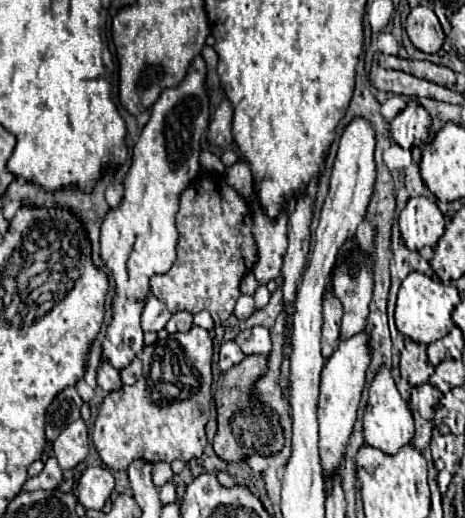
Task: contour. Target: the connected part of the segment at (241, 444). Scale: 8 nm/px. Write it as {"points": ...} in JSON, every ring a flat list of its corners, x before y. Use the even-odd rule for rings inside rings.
{"points":[[249,355,241,363,232,367,231,371,223,373,221,379,217,381,215,403,217,403,219,429,213,441,213,449,223,461,243,461,251,455,265,455,265,457,275,455,285,445,279,415,271,407,257,401,257,397,253,397,255,383,265,371,267,371,267,357],[243,373,247,373,247,379,239,379,243,377]]}

